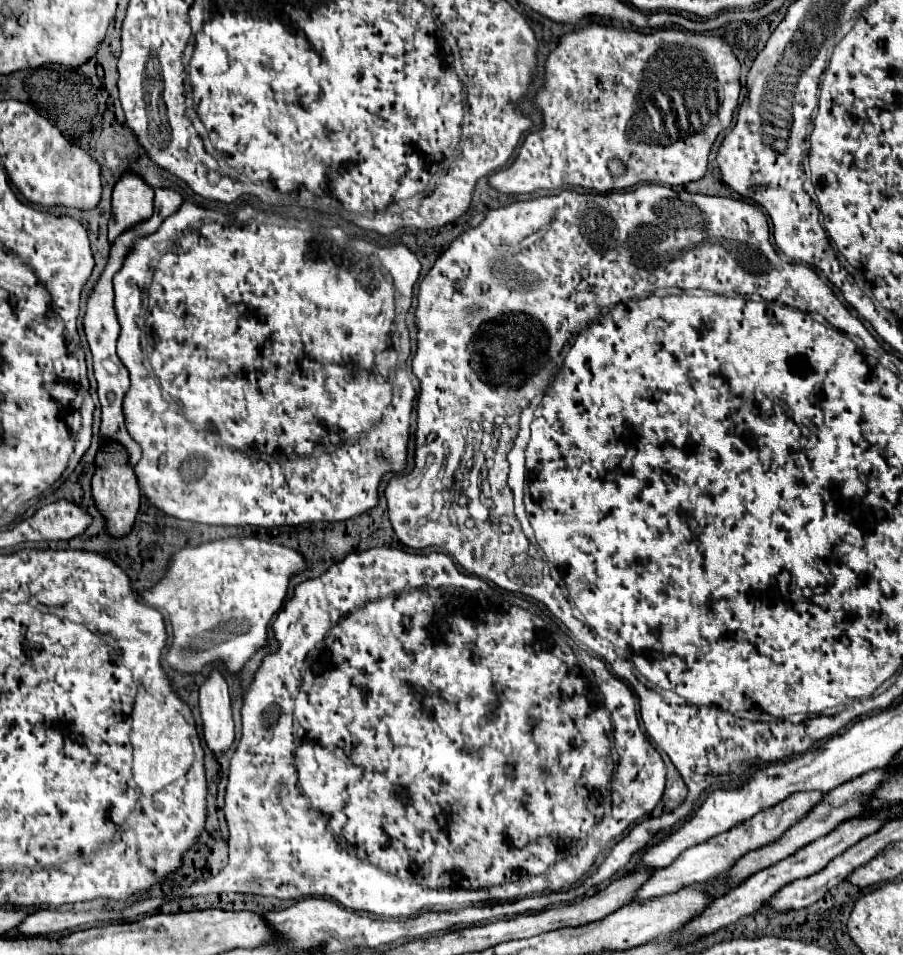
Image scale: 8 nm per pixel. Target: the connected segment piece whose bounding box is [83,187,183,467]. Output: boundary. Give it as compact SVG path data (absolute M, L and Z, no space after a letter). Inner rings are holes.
M157 187L155 189L155 213L153 217L149 217L147 221L139 223L139 225L131 225L131 229L123 231L111 245L111 251L109 251L109 261L105 265L105 271L101 273L97 285L93 287L93 293L89 295L87 299L87 311L85 311L85 317L83 317L83 329L85 329L85 337L87 337L87 343L89 343L89 349L91 349L91 355L93 355L93 369L95 369L95 379L97 379L97 393L99 393L99 401L101 401L101 411L103 411L103 417L101 417L101 433L99 433L99 449L97 453L101 451L101 445L107 441L111 443L119 443L125 451L127 451L127 465L131 461L131 467L137 463L137 459L141 457L141 447L129 437L127 429L125 429L125 417L123 417L123 397L129 389L129 373L125 369L125 365L119 361L117 353L115 353L115 343L117 343L117 337L119 337L119 323L117 323L117 317L115 317L115 309L113 309L113 275L117 273L117 269L123 265L123 259L127 255L127 249L131 249L131 243L135 241L135 237L145 237L149 233L155 233L161 225L161 221L165 217L169 217L171 213L175 213L179 209L179 205L183 203L183 197L173 191L173 189L165 189L165 187Z

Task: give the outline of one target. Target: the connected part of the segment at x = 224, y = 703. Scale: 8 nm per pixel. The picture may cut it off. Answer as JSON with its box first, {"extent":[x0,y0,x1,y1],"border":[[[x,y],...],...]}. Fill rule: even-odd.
{"extent":[199,671,233,757],"border":[[[211,671],[201,685],[199,711],[203,719],[203,741],[219,757],[233,743],[231,699],[221,671]]]}

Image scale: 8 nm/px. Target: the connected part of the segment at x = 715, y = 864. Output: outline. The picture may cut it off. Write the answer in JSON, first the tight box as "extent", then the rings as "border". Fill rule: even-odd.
{"extent":[629,791,823,903],"border":[[[819,791],[795,793],[795,795],[787,797],[785,801],[781,801],[779,805],[775,805],[773,809],[761,811],[759,815],[751,817],[743,825],[735,825],[727,833],[721,833],[719,837],[713,837],[707,843],[701,843],[701,845],[695,845],[695,847],[683,851],[675,859],[675,863],[671,863],[665,869],[653,871],[653,875],[645,881],[645,885],[639,887],[639,893],[635,893],[635,897],[631,897],[629,903],[643,903],[643,901],[649,901],[655,897],[671,895],[671,893],[677,893],[679,889],[685,889],[687,885],[705,883],[705,881],[711,881],[713,877],[717,877],[721,873],[727,873],[727,869],[731,869],[733,861],[737,861],[739,857],[743,857],[745,853],[753,851],[753,849],[757,849],[759,845],[767,845],[767,843],[775,841],[777,837],[781,837],[793,823],[803,819],[807,815],[807,811],[811,811],[811,807],[821,801],[821,797],[823,797],[823,793],[819,793]]]}

